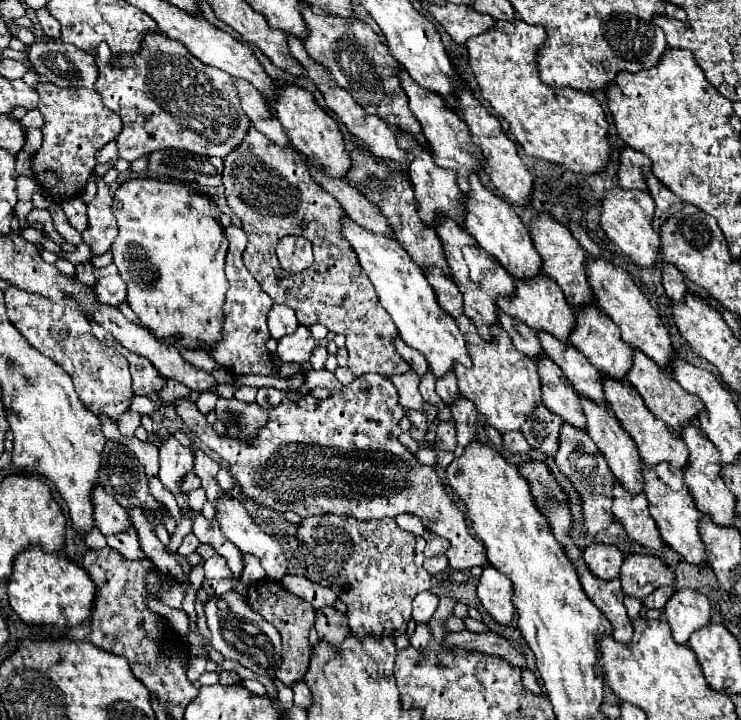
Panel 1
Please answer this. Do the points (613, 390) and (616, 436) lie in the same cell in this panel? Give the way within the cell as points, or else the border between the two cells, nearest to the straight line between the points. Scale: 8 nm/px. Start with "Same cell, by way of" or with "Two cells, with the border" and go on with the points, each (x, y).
Two cells, with the border (607, 406), (614, 412), (624, 431), (627, 431), (628, 435), (634, 440), (643, 464)

